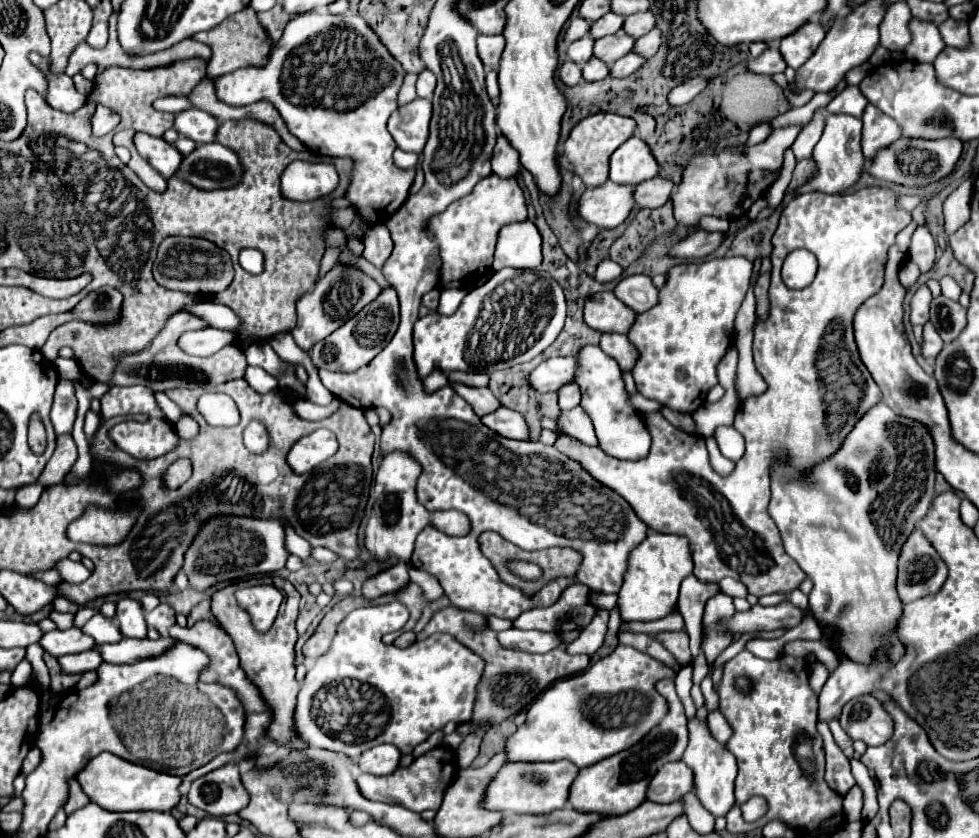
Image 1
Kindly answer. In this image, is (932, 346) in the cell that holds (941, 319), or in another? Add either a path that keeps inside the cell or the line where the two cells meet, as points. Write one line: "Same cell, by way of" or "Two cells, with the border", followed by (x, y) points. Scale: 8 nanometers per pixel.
Two cells, with the border (929, 322), (932, 325), (934, 325), (936, 331), (938, 332), (938, 335), (940, 335), (940, 337), (944, 340), (945, 344)

